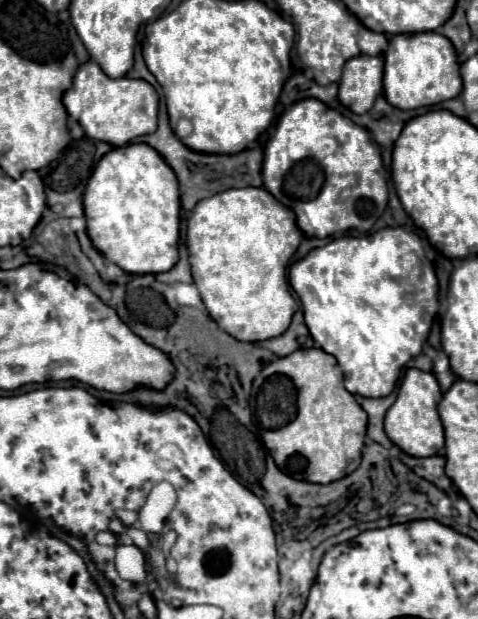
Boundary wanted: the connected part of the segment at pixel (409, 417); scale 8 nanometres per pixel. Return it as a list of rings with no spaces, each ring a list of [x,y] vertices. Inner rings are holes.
[[[409,368],[403,376],[395,404],[385,414],[385,432],[409,456],[435,456],[443,448],[443,426],[437,414],[437,404],[443,393],[431,372]]]

